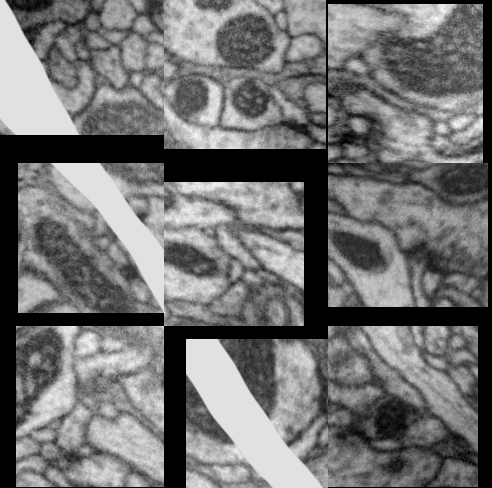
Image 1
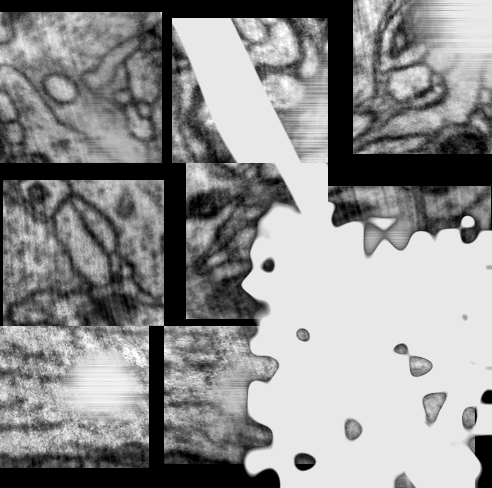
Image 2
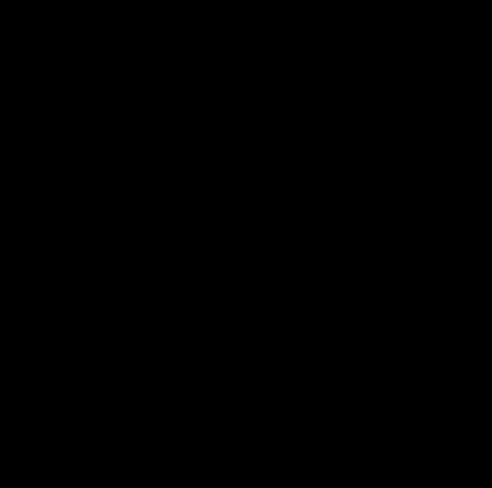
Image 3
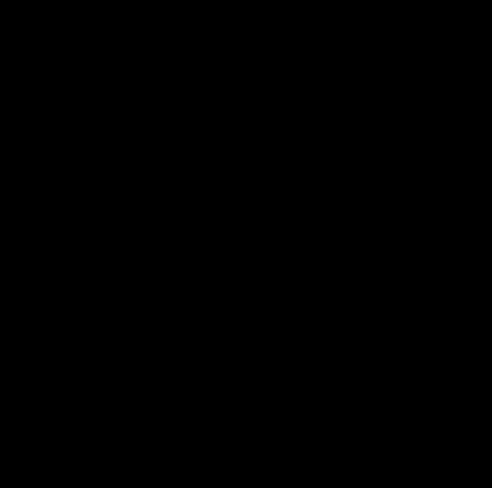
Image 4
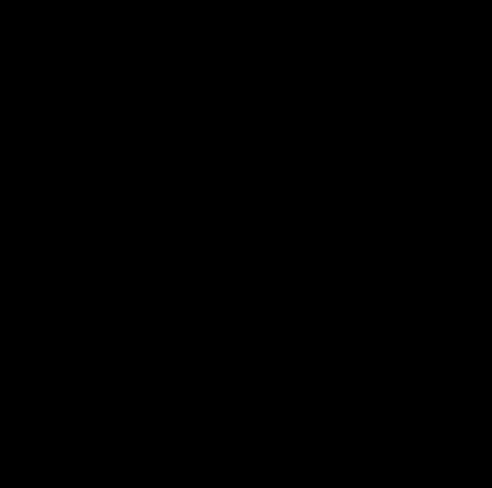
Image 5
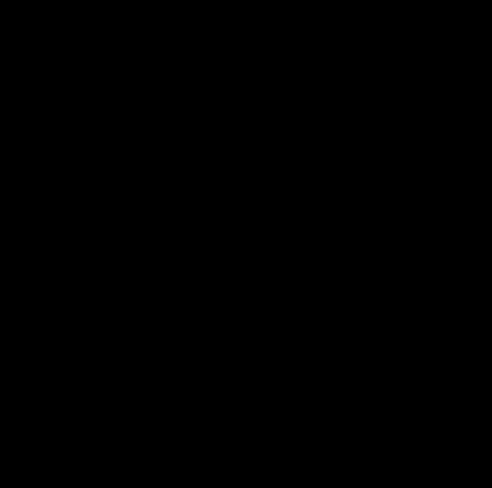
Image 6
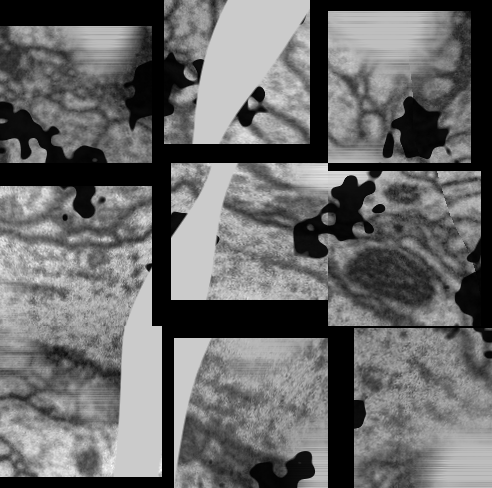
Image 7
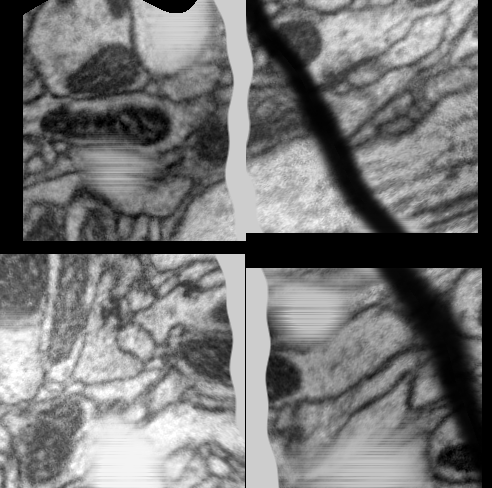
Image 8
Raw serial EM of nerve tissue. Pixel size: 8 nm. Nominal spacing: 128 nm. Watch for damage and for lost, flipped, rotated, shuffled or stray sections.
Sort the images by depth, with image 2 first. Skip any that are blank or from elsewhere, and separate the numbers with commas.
2, 7, 8, 1

